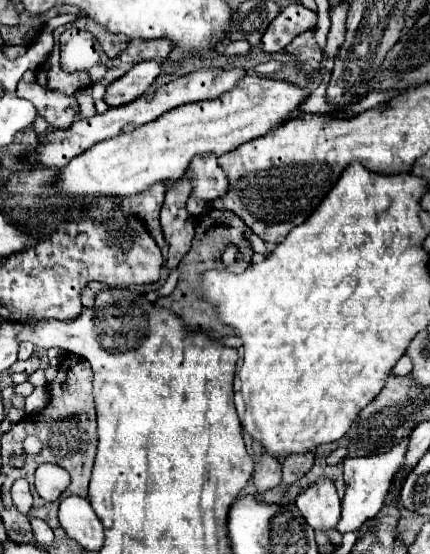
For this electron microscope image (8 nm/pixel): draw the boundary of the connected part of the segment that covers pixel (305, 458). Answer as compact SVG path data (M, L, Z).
M302 453L302 455L290 455L286 463L282 463L282 487L292 485L300 477L304 477L314 465L314 453Z

